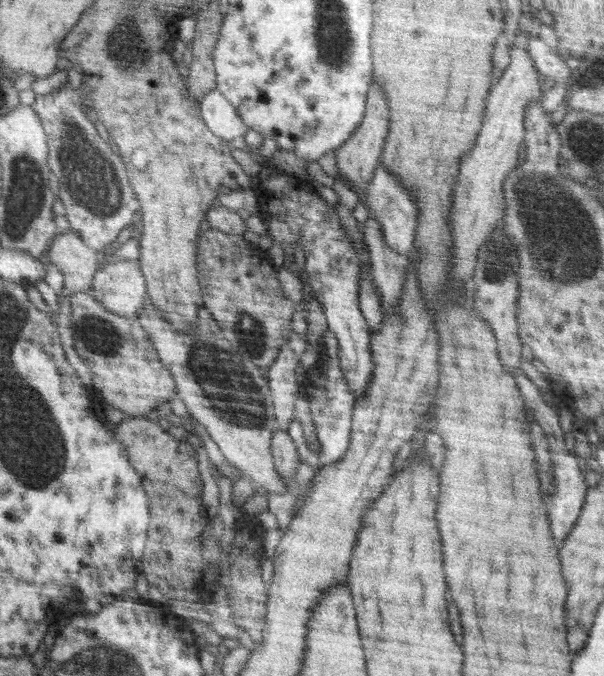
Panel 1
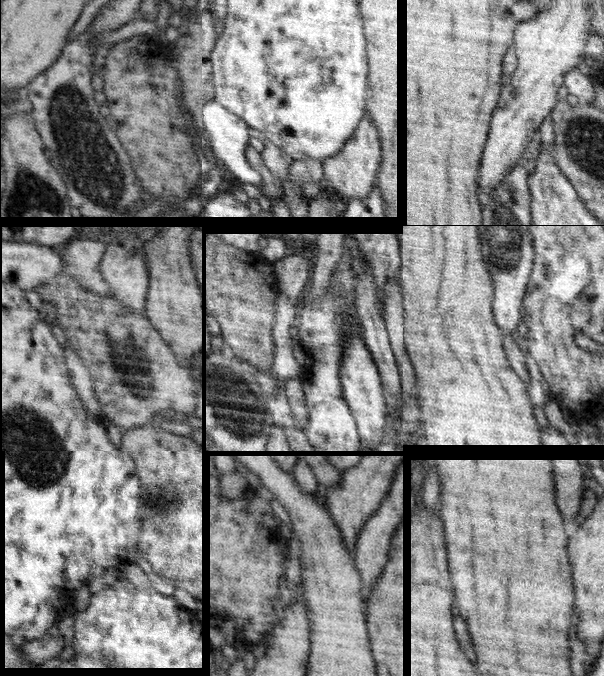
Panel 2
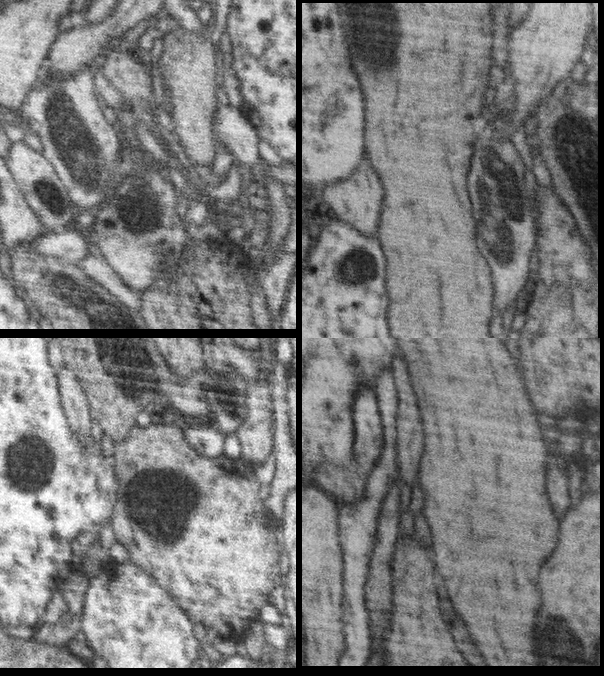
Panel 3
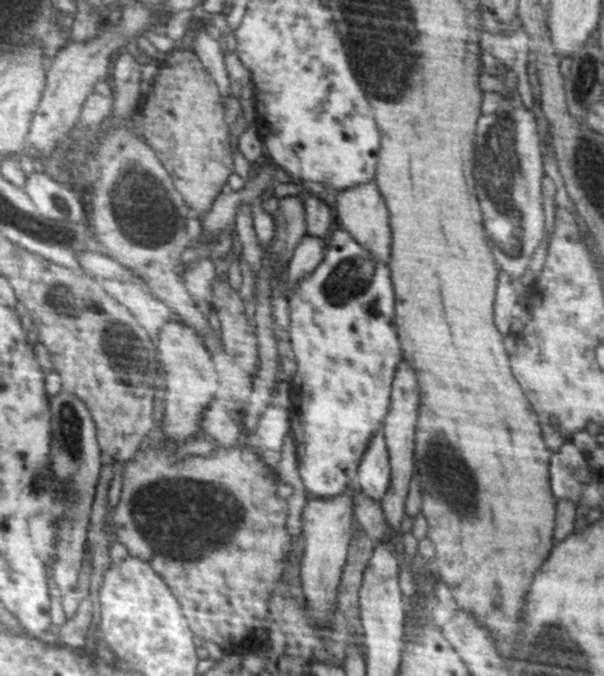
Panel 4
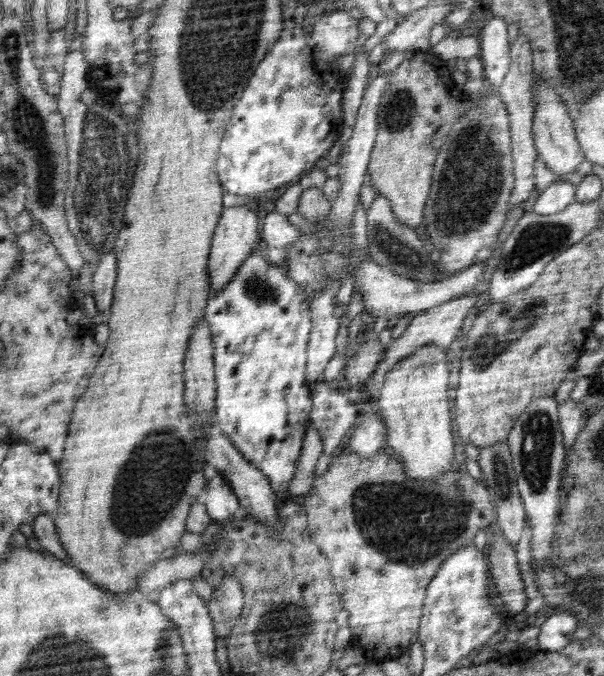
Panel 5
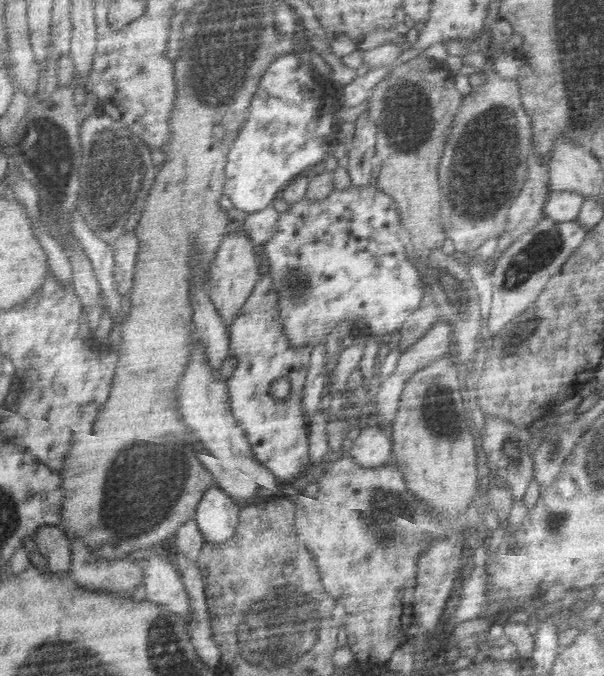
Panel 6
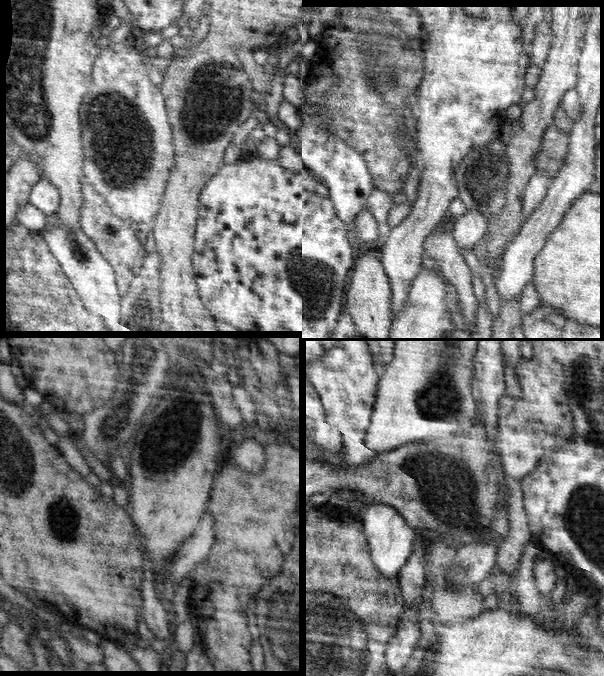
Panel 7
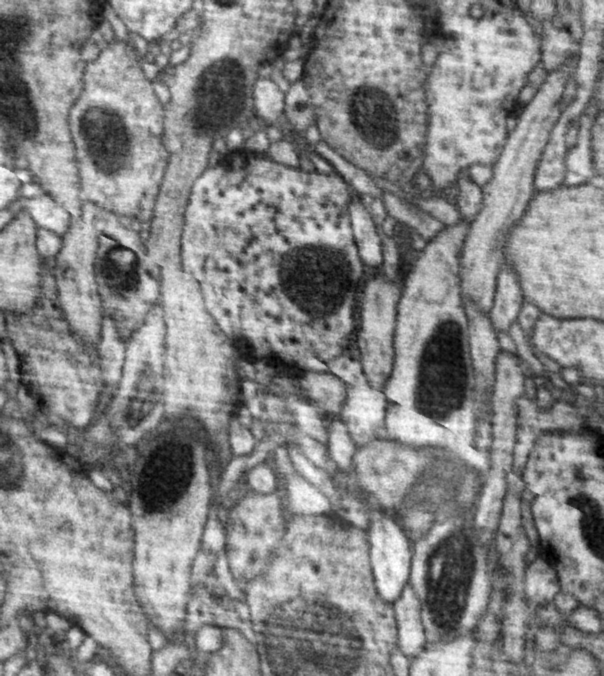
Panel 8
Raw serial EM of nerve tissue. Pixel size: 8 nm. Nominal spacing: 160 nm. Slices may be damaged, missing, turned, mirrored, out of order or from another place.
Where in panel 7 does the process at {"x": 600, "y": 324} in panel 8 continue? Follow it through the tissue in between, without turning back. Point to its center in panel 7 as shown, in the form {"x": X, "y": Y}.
{"x": 539, "y": 422}

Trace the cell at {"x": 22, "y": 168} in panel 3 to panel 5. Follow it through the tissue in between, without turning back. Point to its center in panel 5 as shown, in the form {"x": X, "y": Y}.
{"x": 554, "y": 199}

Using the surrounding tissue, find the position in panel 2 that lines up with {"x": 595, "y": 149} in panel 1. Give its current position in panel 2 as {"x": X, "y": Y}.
{"x": 599, "y": 148}

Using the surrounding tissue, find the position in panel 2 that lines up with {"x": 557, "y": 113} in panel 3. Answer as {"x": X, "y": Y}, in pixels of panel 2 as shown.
{"x": 568, "y": 110}

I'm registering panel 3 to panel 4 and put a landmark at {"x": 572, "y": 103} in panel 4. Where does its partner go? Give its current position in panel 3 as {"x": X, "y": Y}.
{"x": 565, "y": 105}

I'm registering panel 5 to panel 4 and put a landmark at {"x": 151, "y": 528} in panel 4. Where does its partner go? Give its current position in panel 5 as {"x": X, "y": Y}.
{"x": 452, "y": 528}

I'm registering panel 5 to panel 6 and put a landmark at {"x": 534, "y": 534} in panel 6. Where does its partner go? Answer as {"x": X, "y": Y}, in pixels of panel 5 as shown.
{"x": 525, "y": 532}

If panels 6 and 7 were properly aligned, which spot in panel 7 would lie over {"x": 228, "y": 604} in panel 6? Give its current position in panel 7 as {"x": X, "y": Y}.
{"x": 377, "y": 612}

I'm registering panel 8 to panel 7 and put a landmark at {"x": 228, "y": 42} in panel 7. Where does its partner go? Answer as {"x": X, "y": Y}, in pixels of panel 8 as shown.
{"x": 223, "y": 49}

